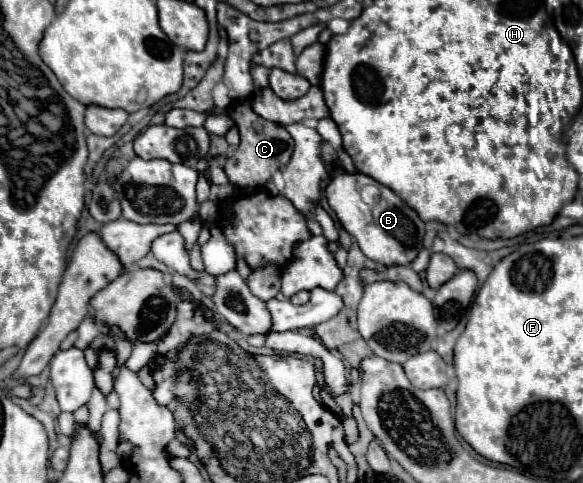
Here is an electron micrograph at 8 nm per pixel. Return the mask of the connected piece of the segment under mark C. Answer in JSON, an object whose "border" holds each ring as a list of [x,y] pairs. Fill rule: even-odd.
{"border":[[[243,101],[233,103],[229,107],[229,117],[235,119],[239,127],[241,145],[237,147],[233,157],[225,161],[223,171],[229,177],[229,181],[239,181],[239,185],[243,187],[253,187],[253,189],[261,187],[263,183],[269,181],[273,171],[279,171],[281,167],[285,167],[285,163],[289,163],[291,153],[293,153],[293,139],[283,125],[277,125],[273,121],[259,117],[253,111],[251,103],[243,103]]]}

